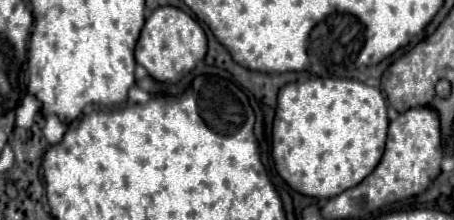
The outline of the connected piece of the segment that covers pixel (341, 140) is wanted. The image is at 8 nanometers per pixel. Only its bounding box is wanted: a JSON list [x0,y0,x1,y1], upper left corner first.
[273,77,387,199]

